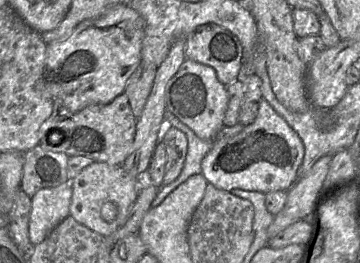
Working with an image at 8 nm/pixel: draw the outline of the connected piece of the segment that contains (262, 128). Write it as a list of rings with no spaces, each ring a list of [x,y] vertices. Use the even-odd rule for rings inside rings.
[[[263,98],[258,103],[256,119],[244,126],[241,132],[229,138],[216,138],[213,147],[201,162],[201,174],[218,189],[230,192],[233,189],[259,191],[287,191],[297,180],[298,170],[304,157],[304,146],[296,132]]]

